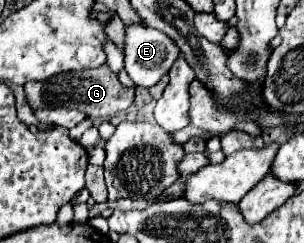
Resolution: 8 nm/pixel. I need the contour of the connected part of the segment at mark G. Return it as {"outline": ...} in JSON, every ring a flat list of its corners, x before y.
{"outline":[[108,65,98,67,96,71,70,71,54,75,46,81,30,81,24,85,28,105,36,109,48,107,72,107,84,111,88,117,112,117,120,111,126,111,134,101,134,89,124,87,118,77,108,69]]}

